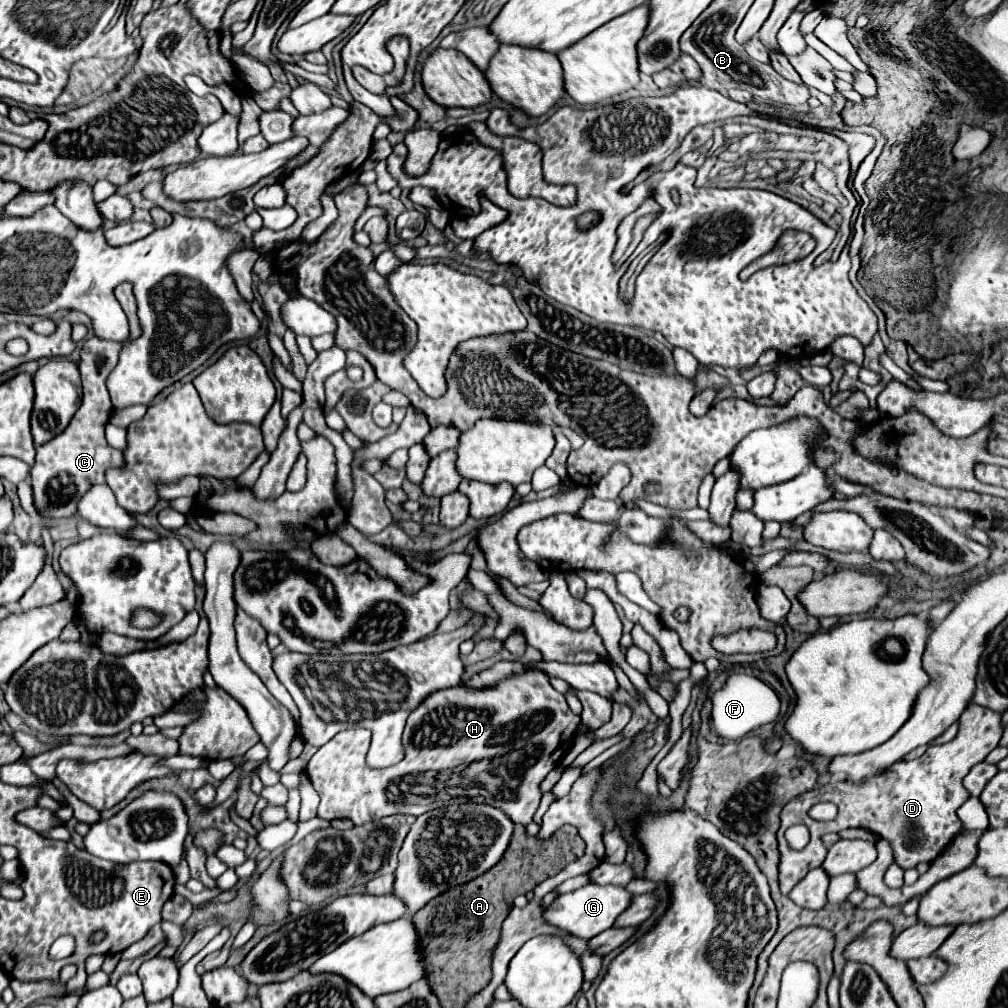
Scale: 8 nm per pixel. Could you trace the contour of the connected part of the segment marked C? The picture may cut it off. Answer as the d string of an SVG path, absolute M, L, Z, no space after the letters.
M95 336L83 344L81 364L79 364L81 384L83 384L81 406L75 412L69 426L59 436L49 440L49 444L37 446L35 466L31 468L31 486L33 486L35 508L45 518L45 522L51 522L59 516L77 514L77 502L91 486L105 484L105 472L109 468L125 468L123 454L117 452L115 448L109 448L103 432L109 414L113 412L105 380L117 364L119 350L121 344L101 340Z

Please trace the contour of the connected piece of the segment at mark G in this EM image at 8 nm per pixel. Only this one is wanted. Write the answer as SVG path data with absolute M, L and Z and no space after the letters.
M587 884L579 890L573 890L569 894L557 896L553 904L543 912L545 922L579 936L583 940L589 940L605 930L609 930L615 922L615 918L629 906L631 894L625 892L621 886L597 886L597 884Z

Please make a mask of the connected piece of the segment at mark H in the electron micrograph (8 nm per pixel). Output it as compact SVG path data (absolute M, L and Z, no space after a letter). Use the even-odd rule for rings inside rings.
M541 672L503 680L485 692L471 692L461 686L433 692L407 718L403 732L407 754L401 764L381 770L369 768L365 754L371 732L365 728L349 734L347 730L339 732L313 754L307 774L321 798L317 816L323 820L351 818L359 826L399 812L421 816L451 804L477 802L503 810L513 824L527 826L541 800L539 782L571 746L579 720L569 710L565 696ZM497 760L499 766L495 766ZM485 762L493 764L491 772L481 766ZM443 770L461 770L459 786L441 784L437 774ZM499 770L505 772L503 778L497 776Z

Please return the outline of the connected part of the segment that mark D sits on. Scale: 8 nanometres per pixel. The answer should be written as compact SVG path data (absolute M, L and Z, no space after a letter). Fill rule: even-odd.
M969 704L967 710L961 714L959 720L959 730L955 738L947 744L941 746L929 746L927 752L917 758L917 760L901 760L897 764L893 764L893 768L889 768L889 772L883 772L881 776L877 776L877 780L869 780L865 784L849 784L849 782L835 782L835 784L825 784L819 788L813 788L797 798L793 798L791 802L787 802L781 810L781 826L777 830L777 850L779 850L779 890L781 894L789 894L789 890L813 868L820 867L827 855L827 848L821 840L823 834L827 832L839 832L845 828L865 828L881 838L885 838L893 850L893 860L897 866L901 866L903 870L907 868L915 868L919 862L933 862L941 850L949 844L949 840L953 840L961 830L963 824L957 818L955 810L963 804L970 794L963 786L963 778L967 776L969 770L978 763L983 762L985 756L999 744L1001 734L1003 734L1003 726L1001 726L1001 714L983 708L979 704ZM817 802L833 802L839 808L839 814L833 822L815 822L807 816L807 810L817 804ZM791 824L805 824L811 832L811 840L809 844L795 852L789 850L787 840L783 836L783 832L787 830L787 826Z

